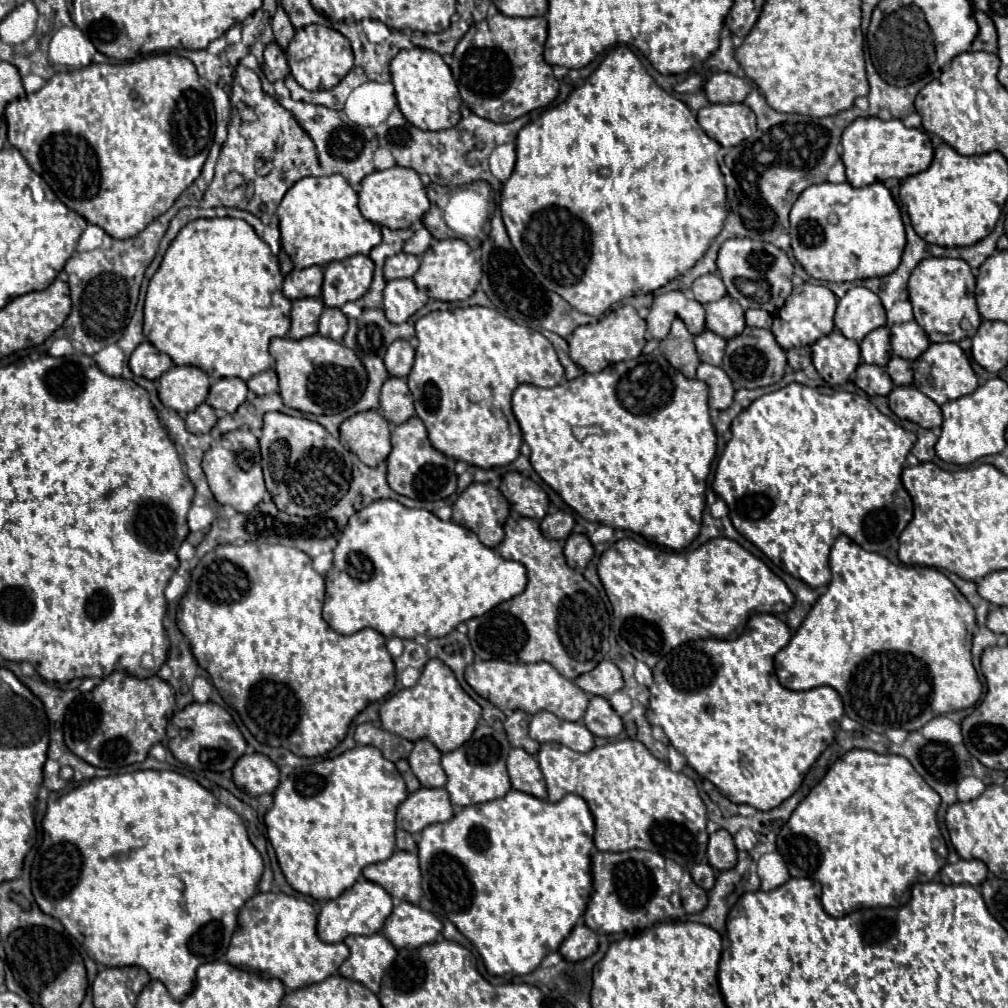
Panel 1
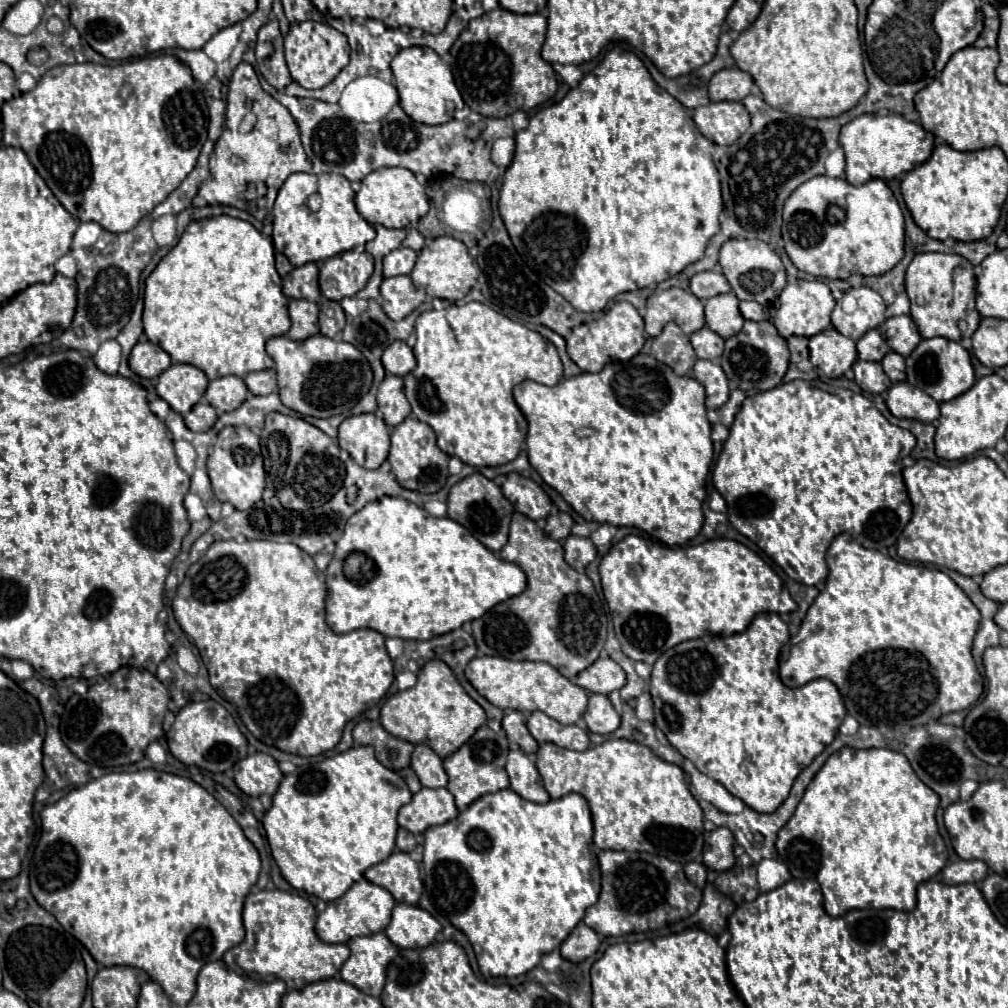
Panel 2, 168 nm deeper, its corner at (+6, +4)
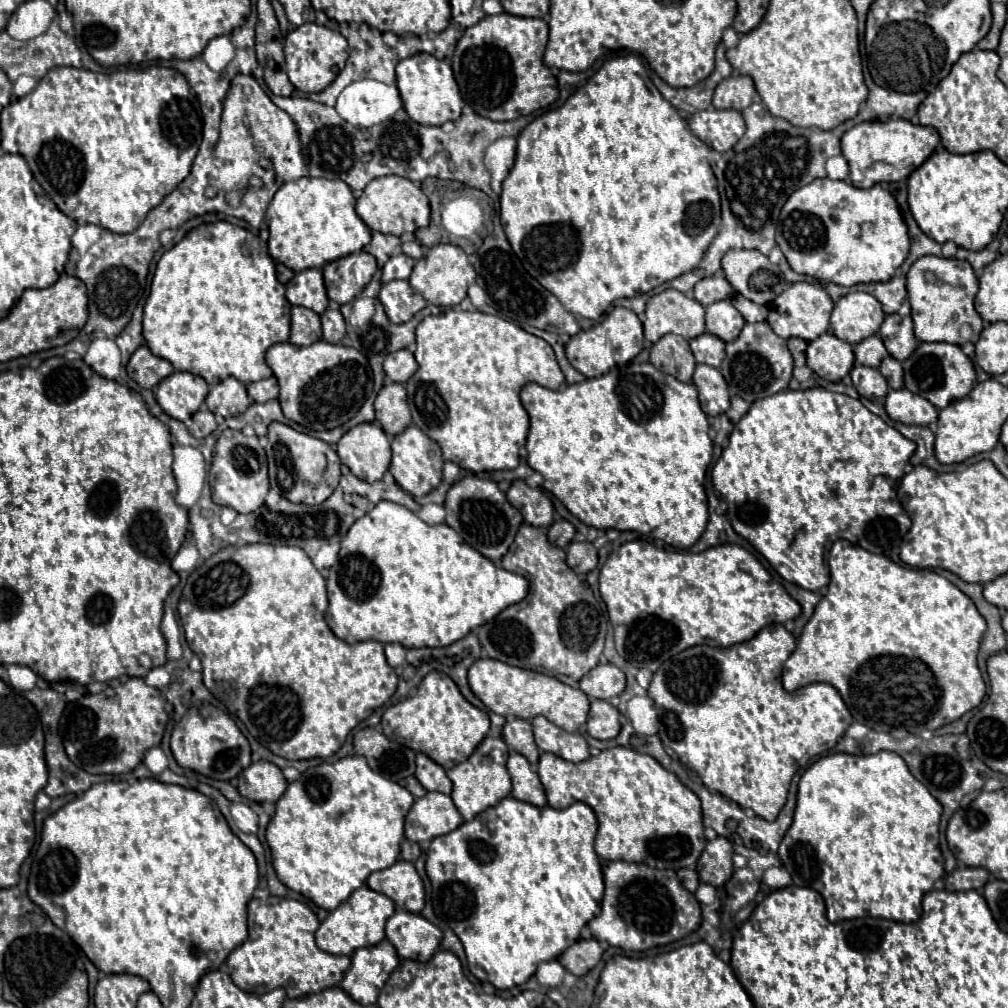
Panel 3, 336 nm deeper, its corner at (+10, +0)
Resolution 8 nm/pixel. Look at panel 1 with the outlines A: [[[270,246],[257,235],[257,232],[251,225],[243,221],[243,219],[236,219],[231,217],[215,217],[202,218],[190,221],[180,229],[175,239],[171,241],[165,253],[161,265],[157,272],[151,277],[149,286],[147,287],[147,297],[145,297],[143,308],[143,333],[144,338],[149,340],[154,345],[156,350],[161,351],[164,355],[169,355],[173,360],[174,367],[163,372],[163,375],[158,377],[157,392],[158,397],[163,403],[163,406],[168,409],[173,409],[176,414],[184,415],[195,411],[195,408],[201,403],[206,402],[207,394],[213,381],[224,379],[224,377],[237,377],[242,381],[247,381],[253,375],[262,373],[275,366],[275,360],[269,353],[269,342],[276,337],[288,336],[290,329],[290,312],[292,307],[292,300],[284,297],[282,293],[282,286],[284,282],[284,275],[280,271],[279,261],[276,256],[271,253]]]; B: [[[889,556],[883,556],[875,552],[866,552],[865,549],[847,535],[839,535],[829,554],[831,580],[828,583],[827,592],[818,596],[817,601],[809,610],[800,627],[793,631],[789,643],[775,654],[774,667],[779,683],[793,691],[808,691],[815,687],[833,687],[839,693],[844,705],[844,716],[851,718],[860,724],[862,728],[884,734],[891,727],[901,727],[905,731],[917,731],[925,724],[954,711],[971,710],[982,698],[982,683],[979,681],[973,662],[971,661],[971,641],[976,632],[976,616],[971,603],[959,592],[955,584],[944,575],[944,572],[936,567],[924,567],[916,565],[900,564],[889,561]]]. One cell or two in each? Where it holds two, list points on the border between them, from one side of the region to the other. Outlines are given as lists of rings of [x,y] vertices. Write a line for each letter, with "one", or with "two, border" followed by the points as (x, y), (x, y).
A: two, border (174, 366), (198, 366), (213, 380)
B: one

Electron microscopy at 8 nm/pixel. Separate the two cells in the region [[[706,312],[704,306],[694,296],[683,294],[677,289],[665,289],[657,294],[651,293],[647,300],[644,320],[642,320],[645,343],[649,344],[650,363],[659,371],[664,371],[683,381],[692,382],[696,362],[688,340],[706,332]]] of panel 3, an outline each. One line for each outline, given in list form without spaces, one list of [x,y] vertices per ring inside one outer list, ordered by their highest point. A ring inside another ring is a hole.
[[[665,289],[657,294],[651,293],[647,300],[644,320],[642,320],[645,343],[655,344],[663,335],[681,335],[685,340],[699,337],[706,332],[706,312],[704,306],[694,296],[683,294],[677,289]]]
[[[663,335],[655,344],[649,345],[650,363],[659,371],[664,371],[683,381],[692,382],[696,362],[688,340],[681,335]]]

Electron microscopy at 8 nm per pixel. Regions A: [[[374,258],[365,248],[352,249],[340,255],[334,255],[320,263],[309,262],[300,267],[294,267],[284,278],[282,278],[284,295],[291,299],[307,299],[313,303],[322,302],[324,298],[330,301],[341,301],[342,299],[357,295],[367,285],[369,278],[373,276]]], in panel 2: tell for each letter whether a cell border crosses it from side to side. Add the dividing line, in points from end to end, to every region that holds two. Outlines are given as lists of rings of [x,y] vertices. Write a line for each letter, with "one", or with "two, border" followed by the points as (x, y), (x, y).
A: two, border (319, 263), (318, 287), (323, 298)

